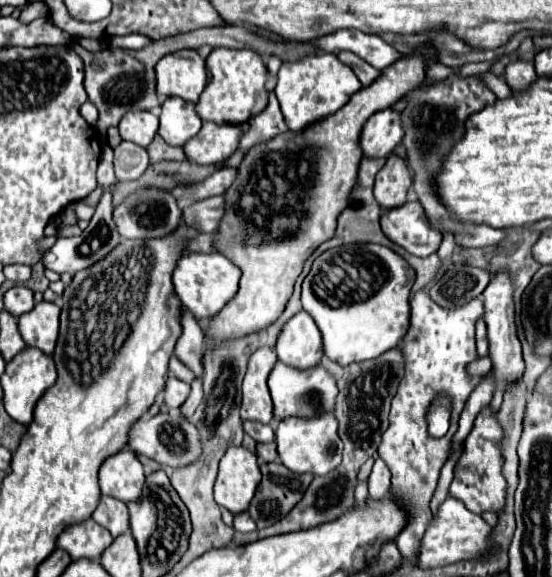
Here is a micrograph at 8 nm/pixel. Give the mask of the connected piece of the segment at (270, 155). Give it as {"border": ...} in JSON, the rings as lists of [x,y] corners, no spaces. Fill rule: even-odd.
{"border":[[[414,54],[400,58],[394,62],[394,66],[388,66],[382,70],[382,76],[374,80],[370,86],[360,88],[346,106],[342,106],[338,112],[326,116],[324,120],[308,126],[302,132],[284,132],[276,136],[274,140],[266,144],[256,144],[246,158],[240,164],[238,178],[230,186],[230,190],[224,194],[226,198],[226,214],[220,222],[220,230],[216,232],[214,246],[220,254],[224,254],[230,262],[234,262],[242,270],[240,278],[240,290],[236,296],[216,314],[206,328],[206,334],[210,336],[210,344],[218,344],[222,340],[240,338],[242,334],[252,334],[258,330],[264,330],[274,322],[292,290],[298,274],[302,272],[304,260],[326,240],[334,236],[336,230],[336,218],[346,208],[346,198],[354,186],[358,166],[362,160],[362,152],[358,146],[360,130],[364,122],[378,110],[390,108],[394,102],[398,102],[410,88],[418,88],[424,82],[426,72],[426,60],[432,56],[428,54]]]}

